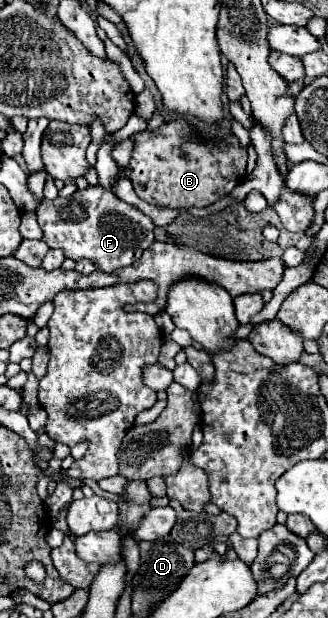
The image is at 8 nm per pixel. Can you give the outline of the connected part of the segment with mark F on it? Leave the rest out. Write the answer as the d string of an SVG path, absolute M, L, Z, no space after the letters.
M99 187L77 189L69 199L57 197L53 201L43 199L35 211L43 229L43 241L49 247L63 249L65 257L73 261L91 259L101 271L115 271L119 267L135 263L141 253L155 241L153 221L133 205L121 201L113 191Z

